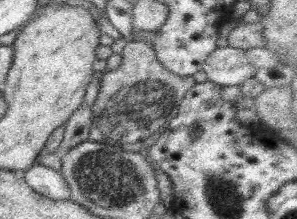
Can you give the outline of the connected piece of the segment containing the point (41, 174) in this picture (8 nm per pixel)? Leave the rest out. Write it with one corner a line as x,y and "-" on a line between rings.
34,163
21,176
36,193
48,199
66,201
70,197
68,184
55,169

